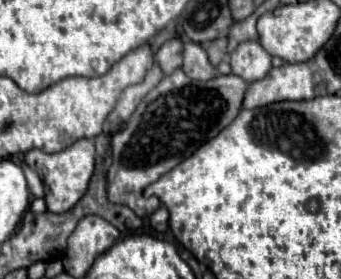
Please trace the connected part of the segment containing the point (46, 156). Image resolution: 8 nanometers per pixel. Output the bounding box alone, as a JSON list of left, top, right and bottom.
[24,139,94,213]

